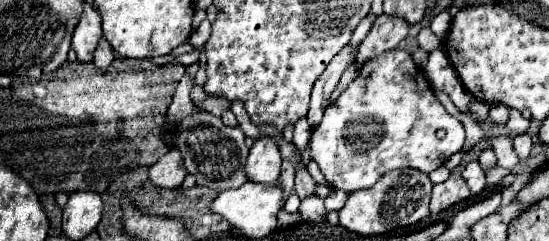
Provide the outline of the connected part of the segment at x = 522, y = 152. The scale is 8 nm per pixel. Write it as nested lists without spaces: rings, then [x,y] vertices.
[[[522,133],[522,135],[516,135],[514,137],[514,151],[520,159],[526,159],[528,153],[530,153],[530,147],[532,147],[532,139],[528,133]]]

